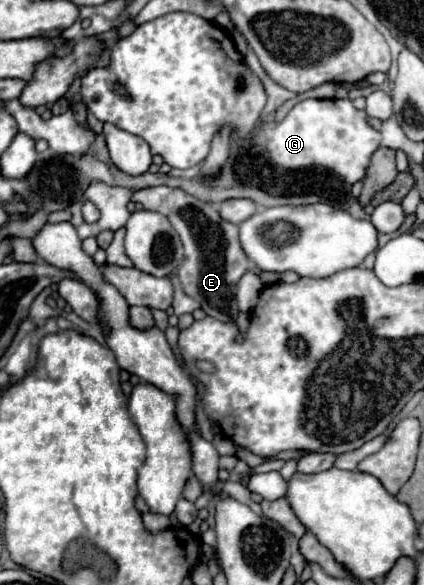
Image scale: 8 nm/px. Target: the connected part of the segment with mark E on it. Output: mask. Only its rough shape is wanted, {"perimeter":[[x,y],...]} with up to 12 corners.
{"perimeter":[[170,186],[132,202],[180,234],[178,278],[208,316],[240,314],[236,286],[252,268],[238,226]]}

